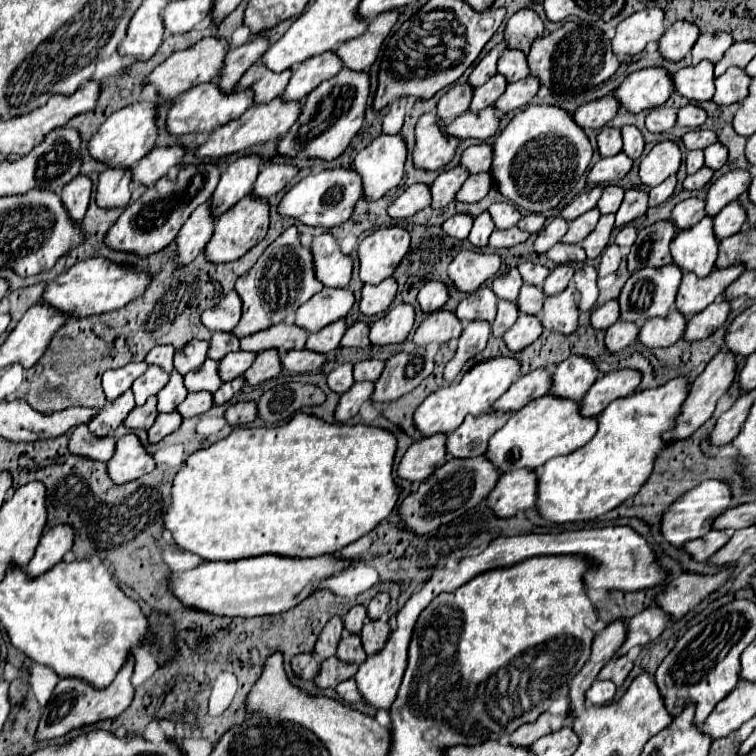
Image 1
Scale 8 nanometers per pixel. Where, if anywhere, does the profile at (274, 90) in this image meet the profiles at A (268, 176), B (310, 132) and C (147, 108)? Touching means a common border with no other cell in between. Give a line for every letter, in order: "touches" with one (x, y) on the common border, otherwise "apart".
A: apart
B: apart
C: apart

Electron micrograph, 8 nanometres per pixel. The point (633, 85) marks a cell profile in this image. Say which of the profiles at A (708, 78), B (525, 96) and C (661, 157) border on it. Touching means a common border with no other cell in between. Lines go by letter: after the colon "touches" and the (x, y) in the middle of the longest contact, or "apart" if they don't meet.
A: touches (673, 82)
B: apart
C: apart

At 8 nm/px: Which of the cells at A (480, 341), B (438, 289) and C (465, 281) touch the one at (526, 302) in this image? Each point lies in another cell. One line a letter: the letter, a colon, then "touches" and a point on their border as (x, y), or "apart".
A: apart
B: apart
C: apart

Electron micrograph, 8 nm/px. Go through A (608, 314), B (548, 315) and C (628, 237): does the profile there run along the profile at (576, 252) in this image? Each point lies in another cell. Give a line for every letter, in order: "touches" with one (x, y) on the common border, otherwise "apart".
A: apart
B: apart
C: apart

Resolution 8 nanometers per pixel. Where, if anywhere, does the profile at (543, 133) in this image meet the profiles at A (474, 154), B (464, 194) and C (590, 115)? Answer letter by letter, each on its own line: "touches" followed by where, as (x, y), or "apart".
A: touches (492, 156)
B: touches (492, 178)
C: touches (577, 122)

